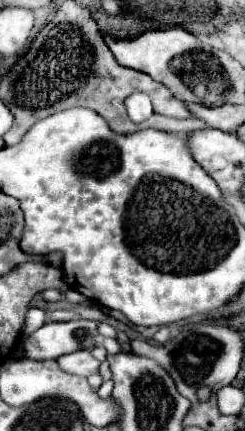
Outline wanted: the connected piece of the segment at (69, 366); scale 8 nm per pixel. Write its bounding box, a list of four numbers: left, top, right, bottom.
[58,351,94,377]

